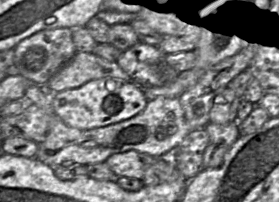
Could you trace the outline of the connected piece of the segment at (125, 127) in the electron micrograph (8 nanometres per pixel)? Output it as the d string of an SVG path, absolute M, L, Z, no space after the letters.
M30 85L24 96L32 103L50 116L50 129L45 140L39 144L36 158L41 162L56 167L64 164L82 164L89 165L105 162L106 159L117 153L134 150L140 153L146 153L154 157L170 156L170 151L179 145L179 143L190 132L190 128L185 119L184 110L180 104L179 98L174 97L154 97L148 100L146 107L137 115L104 127L93 128L89 130L80 130L66 125L53 111L51 96L44 95L39 86Z

